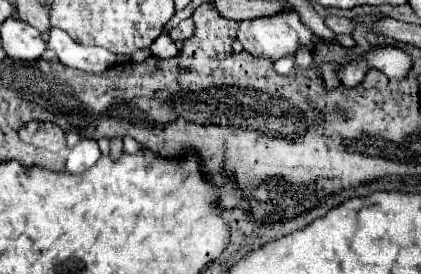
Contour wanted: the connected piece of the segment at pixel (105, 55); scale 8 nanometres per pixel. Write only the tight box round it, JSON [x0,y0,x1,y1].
[48,29,116,73]

